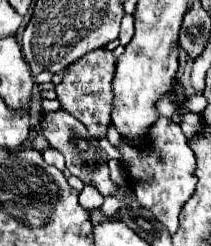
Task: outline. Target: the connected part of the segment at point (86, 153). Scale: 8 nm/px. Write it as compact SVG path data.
M59 109L59 111L45 113L43 119L41 119L41 127L43 127L43 135L51 143L51 147L59 149L65 155L67 169L71 171L71 175L79 177L87 185L95 185L105 197L109 193L117 193L121 197L121 193L117 191L117 185L109 179L109 169L107 169L109 157L107 157L107 153L101 149L97 139L93 139L93 137L89 139L89 131L87 131L85 125L81 125L81 121L77 121L65 109Z

